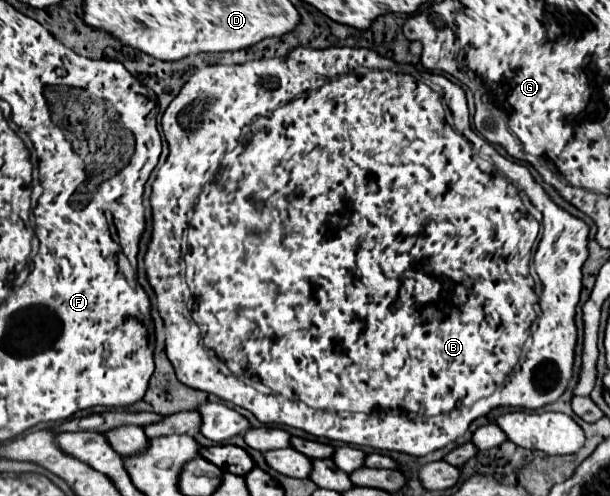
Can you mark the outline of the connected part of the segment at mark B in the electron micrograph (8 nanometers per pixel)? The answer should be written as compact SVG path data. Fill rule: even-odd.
M332 46L332 48L324 48L324 50L314 50L314 48L296 48L296 50L294 50L294 52L290 52L290 54L288 54L288 56L286 56L286 58L270 58L270 60L266 60L266 58L262 58L262 60L252 60L252 62L246 62L246 64L232 64L232 66L226 66L226 64L210 64L210 66L202 66L202 68L198 68L198 69L197 69L197 70L195 70L195 71L194 71L194 72L193 72L193 73L192 73L192 75L191 75L191 76L190 76L190 77L189 77L189 79L188 79L188 82L186 82L186 84L184 84L184 86L182 86L182 90L180 90L180 92L178 92L178 96L176 96L176 97L175 97L175 98L174 98L174 100L172 100L172 102L170 102L170 106L168 106L168 108L166 108L166 112L164 112L164 116L162 116L162 128L164 128L164 136L166 136L166 140L168 140L168 146L170 146L170 154L168 154L168 160L166 160L166 164L164 164L164 166L162 166L162 168L160 168L160 170L158 170L158 178L156 178L156 182L154 182L154 184L152 184L152 194L151 194L151 196L150 196L150 205L151 205L151 208L152 208L152 216L153 216L153 232L152 232L152 237L151 237L151 241L150 241L150 243L149 243L149 246L148 246L148 250L147 250L147 252L146 252L146 255L145 255L145 257L144 257L144 264L145 264L145 271L146 271L146 275L147 275L147 280L148 280L148 282L150 282L150 286L151 286L151 288L154 288L154 292L156 292L156 298L158 298L158 310L160 310L160 316L162 316L162 320L164 320L164 324L166 324L166 354L168 354L168 358L170 358L170 360L172 360L172 366L174 366L174 370L176 370L176 376L178 376L178 380L180 380L180 382L182 382L182 384L188 384L188 386L190 386L190 388L196 388L196 390L204 390L204 392L208 392L208 394L214 394L214 396L218 396L218 398L222 398L222 400L226 400L226 402L232 402L232 404L236 404L236 406L242 406L242 408L246 408L246 410L250 410L250 412L252 412L252 414L254 414L254 416L256 416L256 418L258 418L258 420L260 420L260 422L264 422L264 424L284 424L284 426L292 426L292 428L300 428L300 430L304 430L304 432L308 432L308 434L312 434L312 436L315 436L315 437L316 437L316 438L319 438L319 437L324 437L324 438L327 438L327 439L329 439L329 440L330 440L330 441L340 441L340 442L346 442L346 444L356 444L356 446L370 446L370 448L376 448L376 450L396 450L396 452L404 452L404 454L412 454L412 456L426 456L426 454L430 454L430 452L434 452L434 450L438 450L438 448L444 448L444 446L446 446L446 444L450 444L450 442L454 442L454 440L456 440L456 438L460 438L460 436L464 436L464 434L466 434L466 430L468 430L468 426L470 426L470 422L472 422L472 420L476 420L476 418L478 418L478 416L482 416L482 414L486 414L486 406L484 406L484 404L476 404L476 402L478 402L478 400L482 400L482 398L488 398L488 396L492 396L492 394L494 394L494 392L496 392L496 390L498 390L498 388L500 388L500 386L504 386L504 388L500 388L500 392L498 392L498 404L490 404L490 410L492 410L492 408L498 408L498 406L512 406L512 408L524 408L524 410L538 410L538 408L542 408L542 406L548 406L548 404L550 404L550 402L556 402L556 400L558 400L558 398L560 398L560 396L562 396L562 394L564 394L564 392L566 392L566 388L568 388L568 384L570 384L570 380L572 380L572 374L574 374L574 350L576 350L576 334L578 334L578 332L576 332L576 322L574 322L574 316L576 316L576 304L578 304L578 300L580 300L580 290L582 290L582 264L584 264L584 262L586 262L586 258L588 258L588 234L590 234L590 226L588 226L588 224L586 224L586 222L584 222L584 220L580 220L580 218L576 218L576 216L572 216L572 214L570 214L570 212L568 212L568 210L564 210L564 208L560 208L560 206L558 206L558 204L556 204L556 202L554 202L554 200L552 200L552 198L550 198L550 196L548 196L548 194L546 194L546 190L544 190L544 188L542 188L542 186L540 186L540 184L538 184L538 182L536 182L536 180L534 180L534 176L532 176L532 174L530 174L530 170L528 170L528 168L526 168L526 166L522 166L522 164L518 164L518 162L514 162L514 160L508 160L508 158L502 158L502 156L500 156L500 154L498 154L498 152L496 152L496 150L494 150L494 148L492 148L492 146L490 146L490 144L488 144L488 142L486 142L486 140L484 140L484 138L480 138L480 136L478 136L478 134L474 134L474 132L472 132L472 128L470 128L470 120L469 120L469 117L470 117L470 115L469 115L469 109L468 109L468 104L467 104L467 100L466 100L466 96L465 96L465 92L464 92L464 91L463 91L463 89L462 89L462 88L461 88L461 87L460 87L460 86L459 86L459 85L457 85L457 84L455 84L455 83L454 83L454 82L451 82L451 81L450 81L450 80L448 80L448 78L445 78L445 77L444 77L444 76L440 76L440 74L428 74L428 72L422 72L422 74L420 74L420 76L422 76L422 78L428 78L428 80L430 80L430 82L434 82L434 84L438 84L438 86L440 86L440 88L442 88L442 96L444 96L444 100L446 100L446 102L448 102L448 108L450 108L450 110L452 110L452 116L454 116L454 128L452 128L452 126L450 126L450 124L448 124L448 122L446 122L446 118L444 118L444 106L442 106L442 96L440 96L440 94L438 94L438 92L436 92L436 90L432 90L432 88L430 88L430 86L428 86L428 84L424 84L424 82L422 82L422 80L418 80L418 78L414 78L414 76L410 76L410 74L408 74L408 72L406 72L406 70L404 70L404 66L398 66L398 64L396 64L396 62L394 62L394 60L392 60L392 58L386 58L386 56L380 56L380 54L378 54L378 52L372 52L372 50L370 50L370 48L348 48L348 46L342 46L342 48L340 48L340 46ZM274 102L280 102L280 104L282 104L282 106L278 106L278 108L276 108L276 106L274 106ZM516 188L520 188L520 190L522 190L522 192L524 192L524 194L526 194L526 196L528 196L528 198L530 198L530 200L532 200L532 204L536 204L536 206L538 206L538 208L542 208L542 214L544 214L544 222L542 222L542 230L544 230L544 232L542 232L542 240L540 240L540 244L538 244L538 250L536 250L536 256L534 256L534 257L533 257L533 262L534 262L534 263L533 263L533 264L534 264L534 268L536 268L536 274L538 274L538 278L539 278L539 279L540 279L540 283L539 283L539 285L535 285L535 292L536 292L536 294L537 294L537 296L538 296L538 297L539 297L539 300L538 300L538 298L536 298L536 294L534 294L534 280L532 280L532 276L530 276L530 272L528 272L528 264L530 264L530 258L532 258L532 246L534 246L534 242L536 242L536 236L538 236L538 230L540 230L540 222L538 222L538 220L534 220L534 218L532 218L532 216L530 216L530 214L528 214L528 212L526 212L526 208L524 208L524 200L522 200L522 198L520 198L520 196L519 196L519 192L518 192L518 190L516 190ZM190 210L194 210L194 216L192 216L192 218L188 218L188 212L190 212ZM180 260L184 260L184 264L186 264L186 272L184 272L184 280L182 280L182 268L180 268ZM165 262L166 262L166 263L167 263L167 264L168 264L168 266L170 266L170 267L172 267L172 268L171 268L171 269L172 269L172 271L174 271L174 272L170 272L170 270L166 270L166 268L165 268ZM536 300L538 300L538 304L539 304L539 305L540 305L540 308L542 308L542 314L540 314L540 320L538 320L538 326L536 326L536 327L534 327L534 328L533 328L533 329L534 329L534 330L532 330L532 331L533 331L533 332L532 332L532 335L531 335L531 337L530 337L530 339L529 339L529 340L528 340L528 336L530 336L530 326L532 326L532 322L534 322L534 318L536 318L536 312L534 312L534 304L536 304Z

